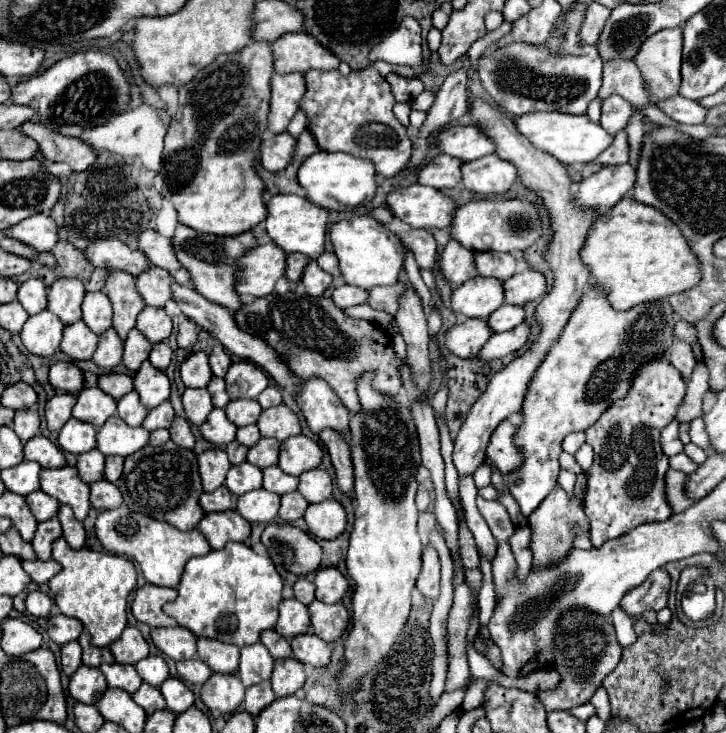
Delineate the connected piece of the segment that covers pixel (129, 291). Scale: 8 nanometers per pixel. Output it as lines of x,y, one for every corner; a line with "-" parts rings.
122,270
110,272
106,280
106,294
114,306
114,330
122,340
136,326
136,316
144,308
144,300
134,288
134,276

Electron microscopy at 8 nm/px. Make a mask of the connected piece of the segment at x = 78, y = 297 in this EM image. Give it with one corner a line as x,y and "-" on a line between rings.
60,278
48,290
48,310
54,312
64,324
78,322
82,318
82,298
86,290
76,278

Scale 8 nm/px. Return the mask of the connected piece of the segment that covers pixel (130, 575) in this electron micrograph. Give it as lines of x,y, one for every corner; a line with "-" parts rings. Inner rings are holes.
58,538
52,544
52,558
62,564
62,572
48,582
50,594
56,600
60,612
78,618
92,634
92,644
110,646
116,642
128,624
128,596
136,586
136,568
132,560
88,548
74,550
64,538

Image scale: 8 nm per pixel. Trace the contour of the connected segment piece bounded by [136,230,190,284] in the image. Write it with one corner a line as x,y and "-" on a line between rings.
144,230
136,238
136,246
138,246
138,250
142,250
146,254
146,258
154,266
160,266
160,268
168,270
170,276
174,278
174,282
178,282
178,284
190,284
188,272
176,260
176,254
172,250
170,238
164,238
158,232
154,232
154,230

